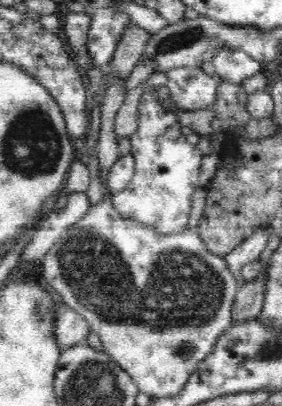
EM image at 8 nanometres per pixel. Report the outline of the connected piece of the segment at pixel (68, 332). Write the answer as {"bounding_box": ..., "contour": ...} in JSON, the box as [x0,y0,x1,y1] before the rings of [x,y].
{"bounding_box":[55,300,91,351],"contour":[[[61,300],[56,301],[55,317],[55,336],[59,340],[61,351],[79,343],[87,344],[91,329],[83,317],[67,308]]]}

